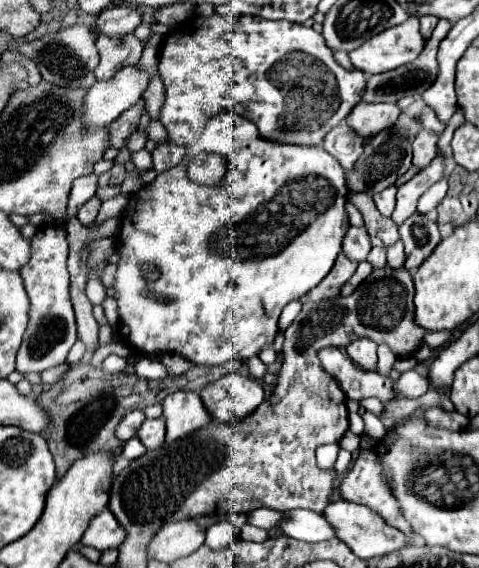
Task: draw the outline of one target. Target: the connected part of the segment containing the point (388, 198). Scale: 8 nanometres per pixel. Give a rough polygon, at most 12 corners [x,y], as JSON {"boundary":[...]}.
{"boundary":[[396,187],[374,195],[378,211],[390,217],[396,205]]}

